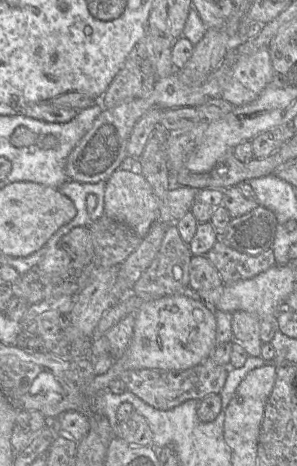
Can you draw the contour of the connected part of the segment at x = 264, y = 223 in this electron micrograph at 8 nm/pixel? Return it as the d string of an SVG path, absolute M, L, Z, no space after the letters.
M259 205L247 214L232 218L219 239L238 252L258 255L272 248L277 225L276 215Z

